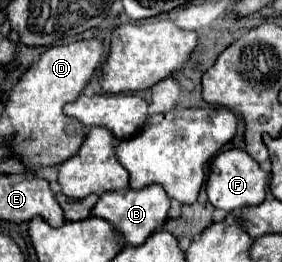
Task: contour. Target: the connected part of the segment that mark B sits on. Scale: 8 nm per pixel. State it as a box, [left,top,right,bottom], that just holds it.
[92,185,170,245]

